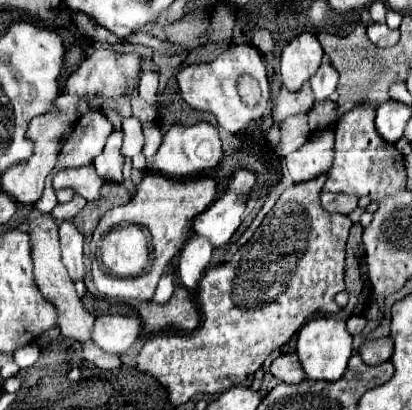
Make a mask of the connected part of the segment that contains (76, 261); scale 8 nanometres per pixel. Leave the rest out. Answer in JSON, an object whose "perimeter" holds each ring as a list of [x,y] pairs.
{"perimeter":[[[62,222],[58,226],[60,234],[60,248],[62,248],[62,262],[74,282],[86,278],[84,266],[84,236],[72,222]]]}

